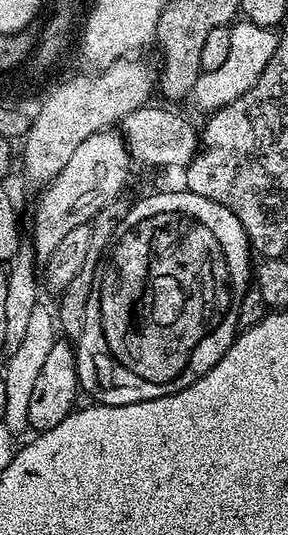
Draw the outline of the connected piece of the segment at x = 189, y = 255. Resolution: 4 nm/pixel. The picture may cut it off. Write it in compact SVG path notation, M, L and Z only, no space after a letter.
M178 188L170 194L149 194L146 198L139 199L137 203L134 201L130 205L127 216L123 216L119 228L113 233L113 241L109 243L107 257L97 279L97 287L95 292L91 292L91 300L87 304L87 324L83 328L83 336L75 342L77 381L80 389L89 393L94 403L102 406L122 406L174 394L203 377L225 355L227 348L239 333L237 329L239 304L243 300L245 291L251 286L249 258L251 259L249 237L243 224L239 224L239 216L223 208L223 204L215 204L215 200L207 200L207 196L195 196L184 188Z

